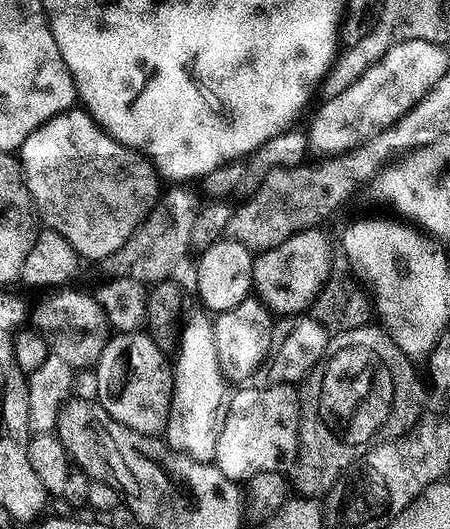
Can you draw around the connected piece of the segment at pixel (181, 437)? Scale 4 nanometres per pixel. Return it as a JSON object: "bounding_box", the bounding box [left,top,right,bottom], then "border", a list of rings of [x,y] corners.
{"bounding_box":[165,316,233,462],"border":[[[203,316],[193,317],[181,332],[177,355],[173,360],[175,386],[165,439],[180,457],[211,462],[217,454],[217,438],[221,438],[221,429],[229,414],[233,388],[219,365],[212,321]]]}

